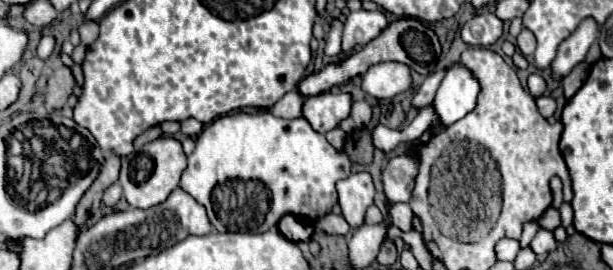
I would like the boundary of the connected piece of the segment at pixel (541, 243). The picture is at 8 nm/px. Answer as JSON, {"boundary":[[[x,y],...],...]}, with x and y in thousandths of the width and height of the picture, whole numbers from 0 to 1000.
{"boundary":[[[879,852],[879,859],[873,867],[873,881],[866,889],[863,919],[866,919],[873,941],[892,941],[892,933],[899,933],[902,919],[909,919],[909,896],[905,896],[905,881],[902,881],[902,859],[896,859],[896,852]]]}

